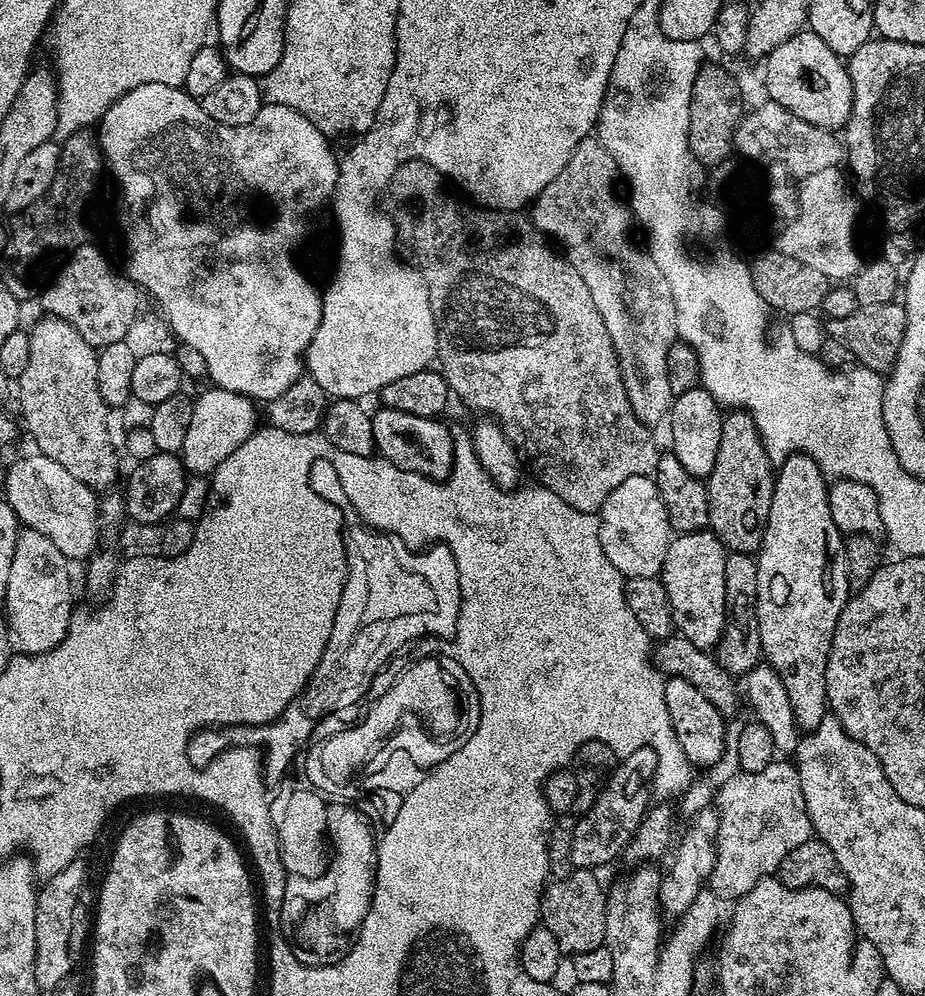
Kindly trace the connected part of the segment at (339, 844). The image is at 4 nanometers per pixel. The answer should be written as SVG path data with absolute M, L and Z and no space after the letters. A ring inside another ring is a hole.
M329 803L326 812L326 829L332 853L321 875L325 886L322 891L328 896L328 911L332 912L332 920L336 920L336 928L350 928L365 915L372 896L373 871L377 862L372 822L348 804ZM354 830L358 830L358 834L354 834Z

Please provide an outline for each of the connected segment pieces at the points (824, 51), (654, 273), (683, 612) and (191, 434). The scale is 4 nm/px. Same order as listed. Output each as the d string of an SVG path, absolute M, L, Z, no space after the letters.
M802 30L794 38L782 42L778 50L763 61L769 101L785 108L786 112L812 123L816 127L840 130L852 116L852 83L845 61L818 34Z
M589 138L574 150L562 174L558 174L558 178L554 178L554 182L550 182L550 186L536 197L530 208L530 219L536 231L555 242L564 259L572 263L578 274L582 274L582 282L586 282L586 290L590 290L590 298L594 298L594 306L598 306L598 314L602 314L602 322L606 322L606 330L614 342L630 406L641 422L657 426L663 420L665 423L674 399L670 390L668 355L670 346L678 340L676 306L663 266L654 262L649 252L632 241L634 217L631 207L616 197L616 180L618 184L618 169L614 158L610 158L610 150L602 146L599 138Z
M710 530L676 534L666 550L666 562L662 562L658 577L666 588L666 598L670 598L675 631L705 650L715 649L730 620L726 602L728 554L728 549Z
M217 386L210 388L209 392L195 397L190 414L190 430L186 430L182 459L187 471L192 474L215 472L218 465L226 462L226 458L230 458L230 454L234 454L234 450L249 440L258 428L256 416L250 409L236 408L238 398L235 394Z

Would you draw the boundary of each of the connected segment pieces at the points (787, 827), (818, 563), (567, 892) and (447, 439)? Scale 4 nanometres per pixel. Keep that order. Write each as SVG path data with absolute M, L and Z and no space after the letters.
M784 758L773 760L770 766L766 766L766 770L761 772L742 772L737 771L736 776L732 776L720 789L716 792L716 801L714 807L720 816L720 829L718 830L718 838L716 839L716 861L714 862L714 870L708 876L707 887L712 889L721 901L735 902L741 896L745 896L750 890L754 890L754 886L758 886L758 882L769 879L779 869L782 858L786 858L786 854L790 854L790 850L794 850L797 846L802 846L802 842L813 839L812 823L808 817L806 810L806 802L802 794L802 782L800 781L800 769L795 763L789 762Z
M793 454L779 465L774 486L774 498L770 502L770 518L766 518L766 534L756 556L758 566L758 594L756 613L760 631L760 650L766 663L782 678L790 706L794 706L796 725L801 730L811 730L822 722L829 711L826 694L826 662L830 654L830 642L834 638L834 626L848 604L848 559L844 549L846 537L838 530L830 514L828 492L830 486L825 474L814 458Z
M577 868L566 877L553 879L540 897L540 920L543 927L554 934L554 942L558 942L565 957L571 958L586 954L586 950L604 947L608 893L596 876L599 875L595 871Z
M381 407L378 410L373 413L372 425L379 455L407 472L418 473L431 480L447 479L455 460L455 437L442 424L444 422L435 417L420 418L393 408Z

